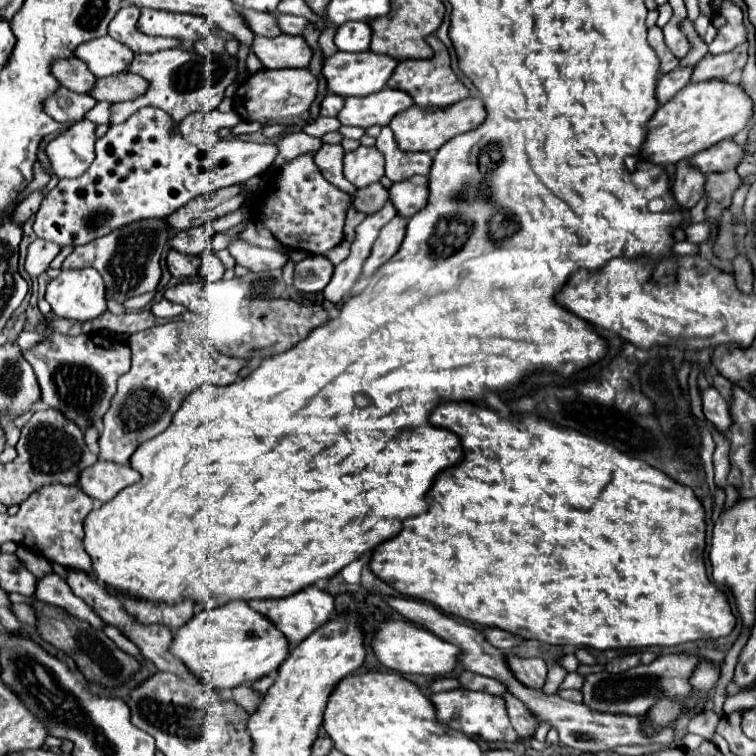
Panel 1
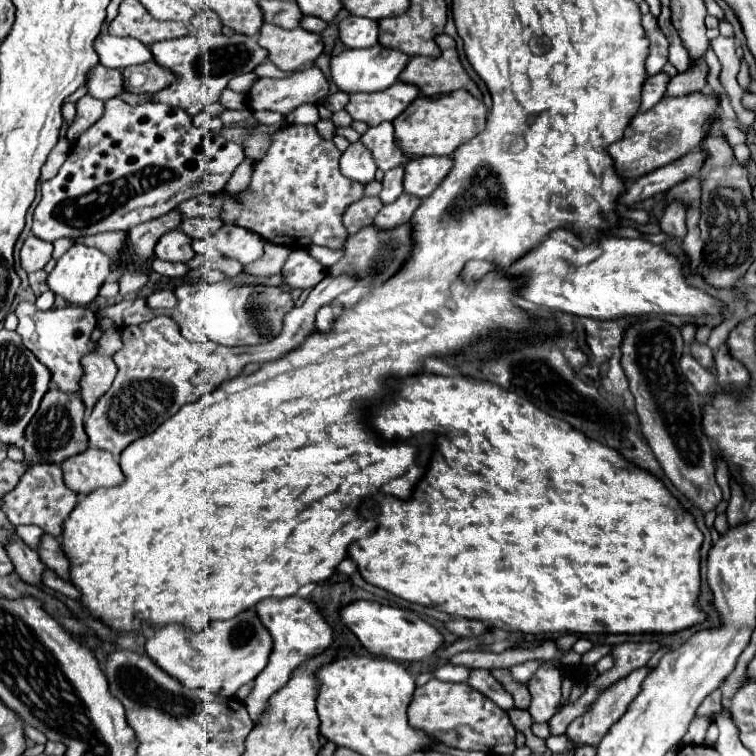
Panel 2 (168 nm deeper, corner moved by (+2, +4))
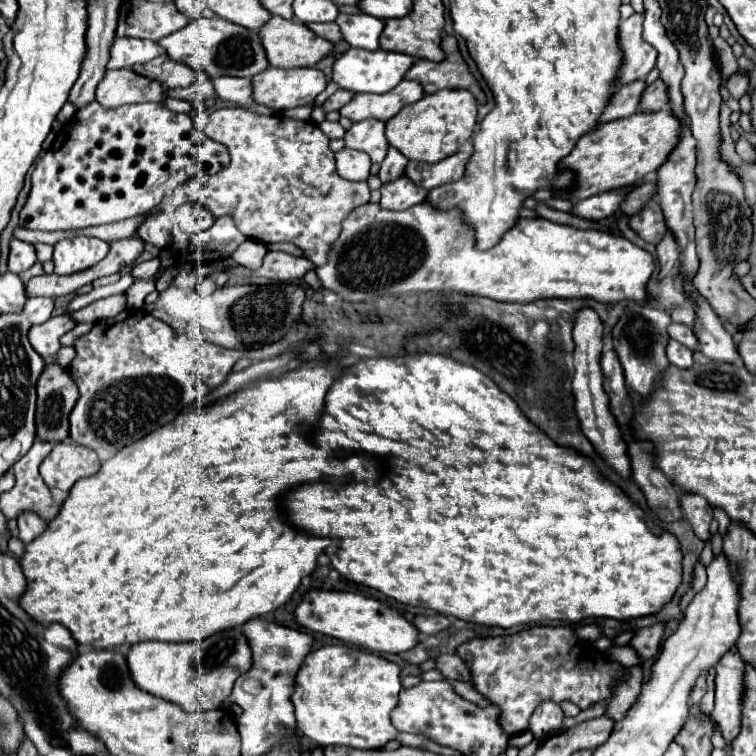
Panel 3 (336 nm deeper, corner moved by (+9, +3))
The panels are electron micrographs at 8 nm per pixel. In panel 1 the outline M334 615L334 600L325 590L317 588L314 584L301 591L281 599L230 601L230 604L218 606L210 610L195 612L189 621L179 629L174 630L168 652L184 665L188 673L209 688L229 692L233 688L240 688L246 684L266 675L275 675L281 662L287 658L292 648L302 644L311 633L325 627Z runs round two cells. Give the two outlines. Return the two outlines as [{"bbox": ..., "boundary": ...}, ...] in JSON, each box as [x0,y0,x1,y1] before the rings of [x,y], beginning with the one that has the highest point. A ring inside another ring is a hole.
[{"bbox":[248,584,334,649],"boundary":[[[314,584],[301,589],[301,591],[289,597],[251,600],[248,604],[251,609],[267,617],[268,621],[271,621],[272,625],[275,625],[275,628],[283,633],[291,649],[295,648],[296,645],[302,644],[302,641],[310,637],[311,633],[325,627],[334,615],[333,597],[325,590],[317,588]]]},{"bbox":[168,602,290,692],"boundary":[[[248,602],[230,604],[195,612],[189,621],[174,630],[168,652],[184,665],[188,673],[209,688],[229,692],[266,675],[275,675],[290,653],[283,633],[267,617],[249,607]]]}]

